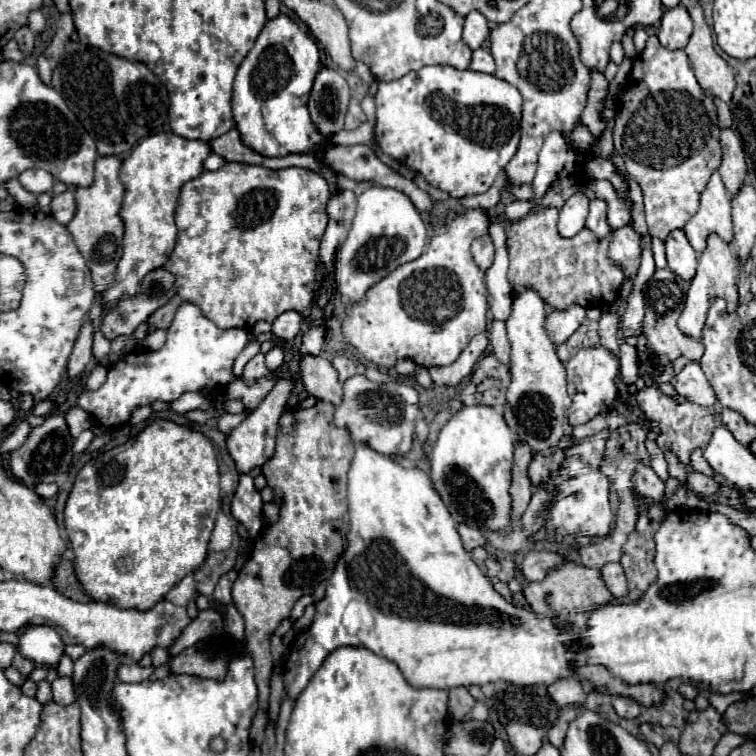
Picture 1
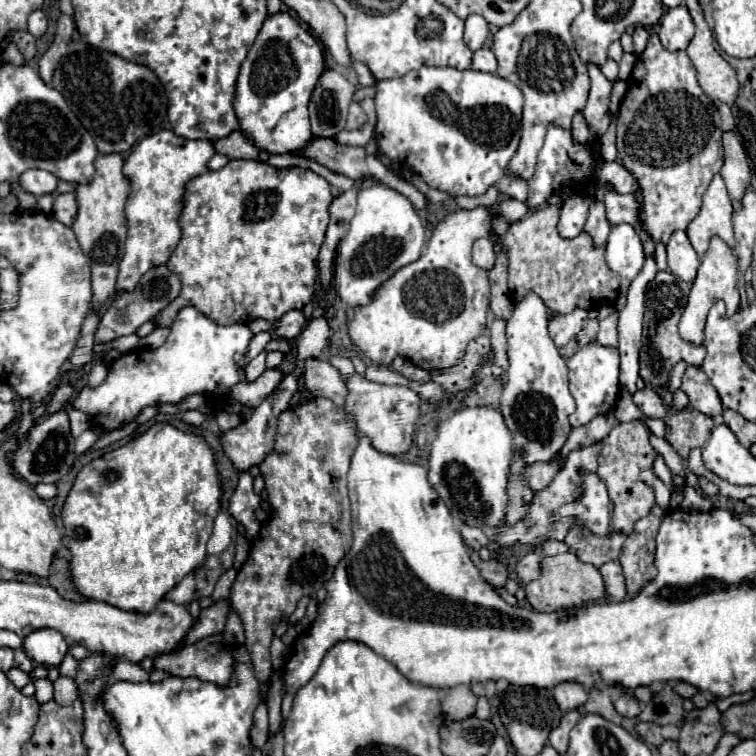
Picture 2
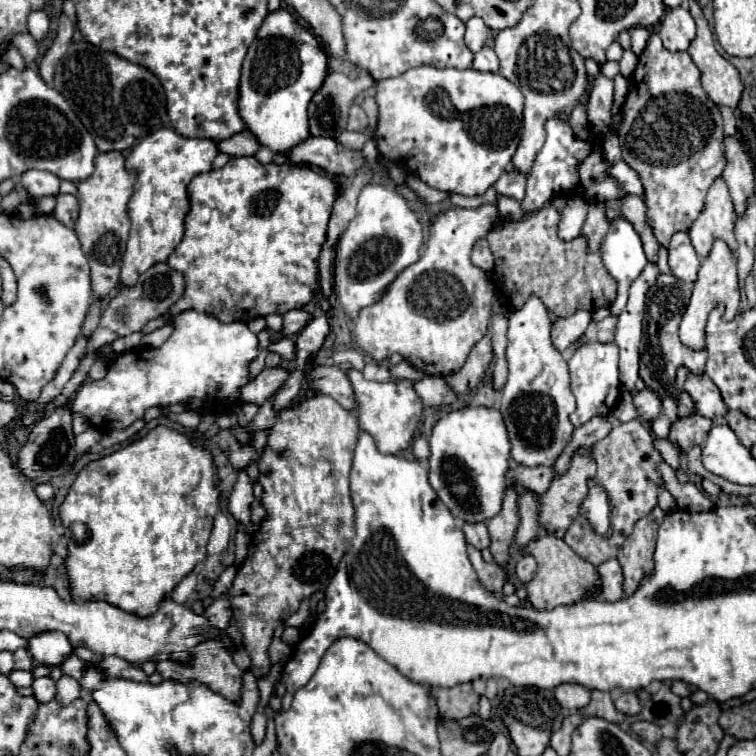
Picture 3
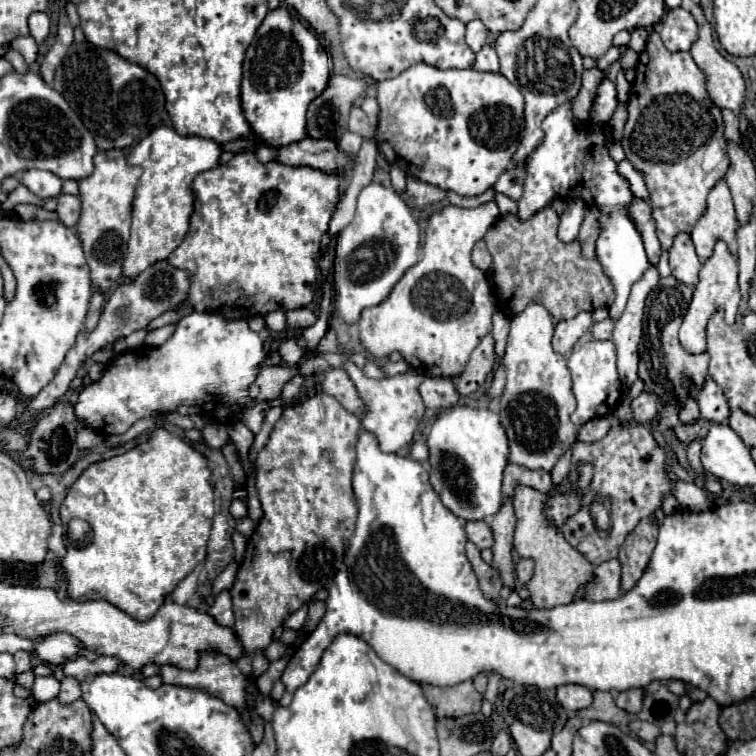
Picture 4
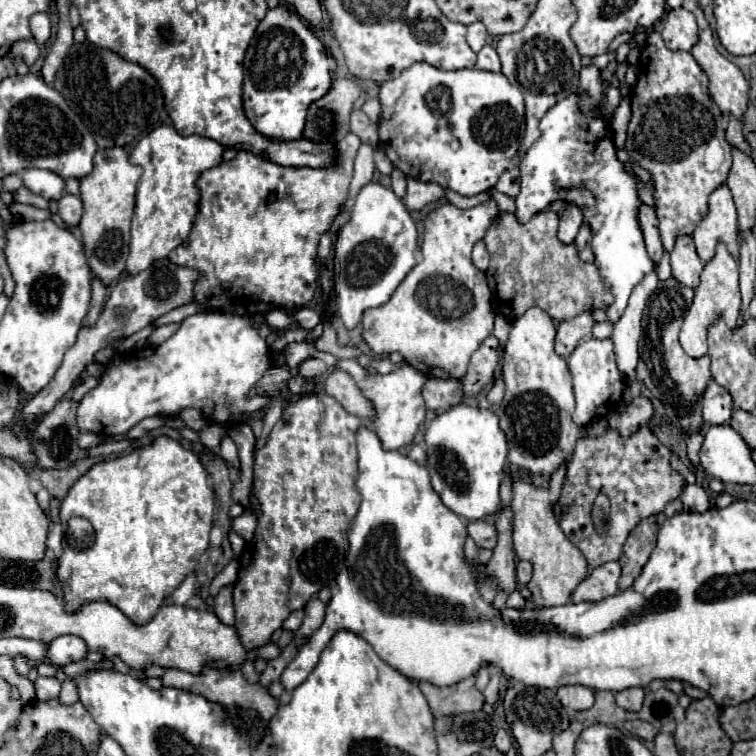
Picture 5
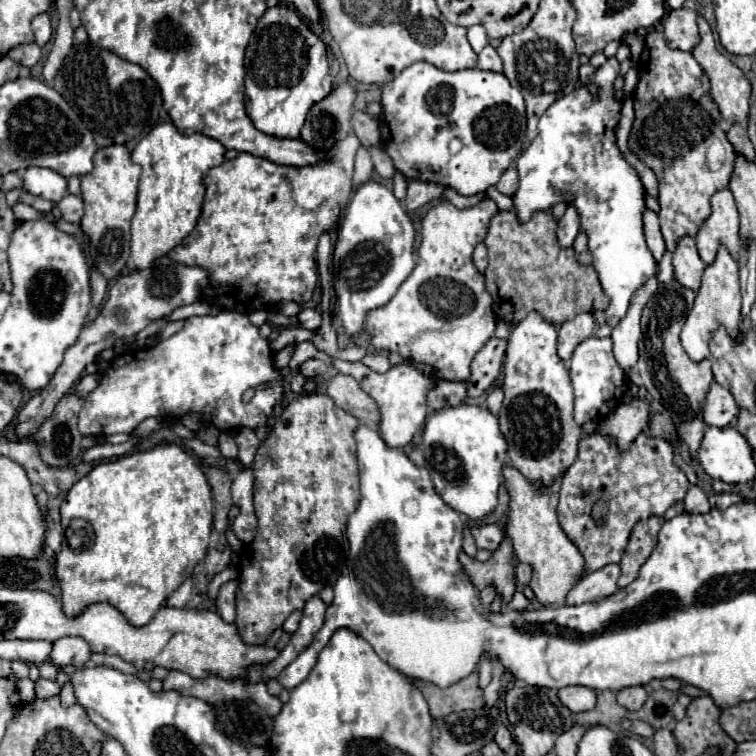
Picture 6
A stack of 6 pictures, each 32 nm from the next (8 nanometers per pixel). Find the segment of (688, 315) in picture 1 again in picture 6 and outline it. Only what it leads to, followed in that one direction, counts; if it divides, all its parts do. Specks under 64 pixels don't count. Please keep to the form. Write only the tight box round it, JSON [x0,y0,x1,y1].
[680,246,742,362]

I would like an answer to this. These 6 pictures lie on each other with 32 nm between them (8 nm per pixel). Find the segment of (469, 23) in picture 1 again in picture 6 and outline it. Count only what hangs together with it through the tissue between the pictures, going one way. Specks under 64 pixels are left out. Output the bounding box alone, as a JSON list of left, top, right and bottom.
[468,26,490,54]

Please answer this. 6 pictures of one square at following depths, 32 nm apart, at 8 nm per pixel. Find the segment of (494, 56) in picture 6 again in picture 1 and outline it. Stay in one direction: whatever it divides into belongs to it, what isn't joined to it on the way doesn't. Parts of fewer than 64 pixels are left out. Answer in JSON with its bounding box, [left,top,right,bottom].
[470,48,496,74]

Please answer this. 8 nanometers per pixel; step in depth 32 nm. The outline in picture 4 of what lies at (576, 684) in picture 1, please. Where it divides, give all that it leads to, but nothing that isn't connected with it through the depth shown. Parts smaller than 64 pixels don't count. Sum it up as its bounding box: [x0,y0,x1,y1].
[556,686,592,712]

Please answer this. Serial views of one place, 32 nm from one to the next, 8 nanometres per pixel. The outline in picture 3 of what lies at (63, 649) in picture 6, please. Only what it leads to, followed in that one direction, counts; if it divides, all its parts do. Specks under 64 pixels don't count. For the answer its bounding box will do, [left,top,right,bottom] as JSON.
[28,632,74,681]

